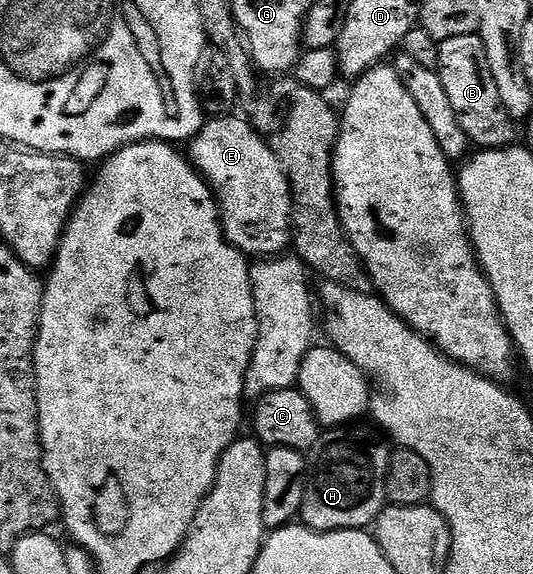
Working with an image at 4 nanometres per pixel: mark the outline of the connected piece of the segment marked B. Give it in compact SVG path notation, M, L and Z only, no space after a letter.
M478 33L453 36L453 40L439 43L435 70L449 96L449 108L453 108L453 112L457 114L457 124L465 128L465 136L472 147L479 150L503 150L516 141L516 119L511 118L501 104L493 72L489 72L485 44Z

